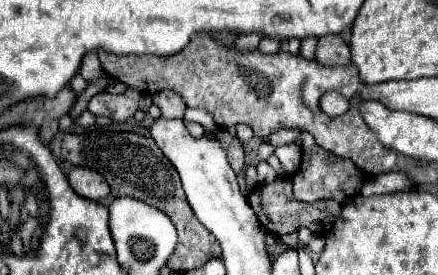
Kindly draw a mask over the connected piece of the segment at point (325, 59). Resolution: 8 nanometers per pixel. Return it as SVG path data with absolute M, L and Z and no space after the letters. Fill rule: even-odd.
M327 34L319 38L315 58L321 64L347 64L351 60L351 50L339 34Z

